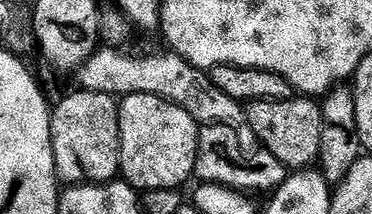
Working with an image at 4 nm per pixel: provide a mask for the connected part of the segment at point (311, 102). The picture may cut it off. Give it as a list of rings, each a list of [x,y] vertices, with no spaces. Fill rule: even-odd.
[[[312,97],[258,101],[246,107],[246,127],[256,134],[255,142],[263,150],[274,153],[274,157],[278,157],[278,161],[292,173],[311,168],[319,160],[325,125],[321,104]]]

